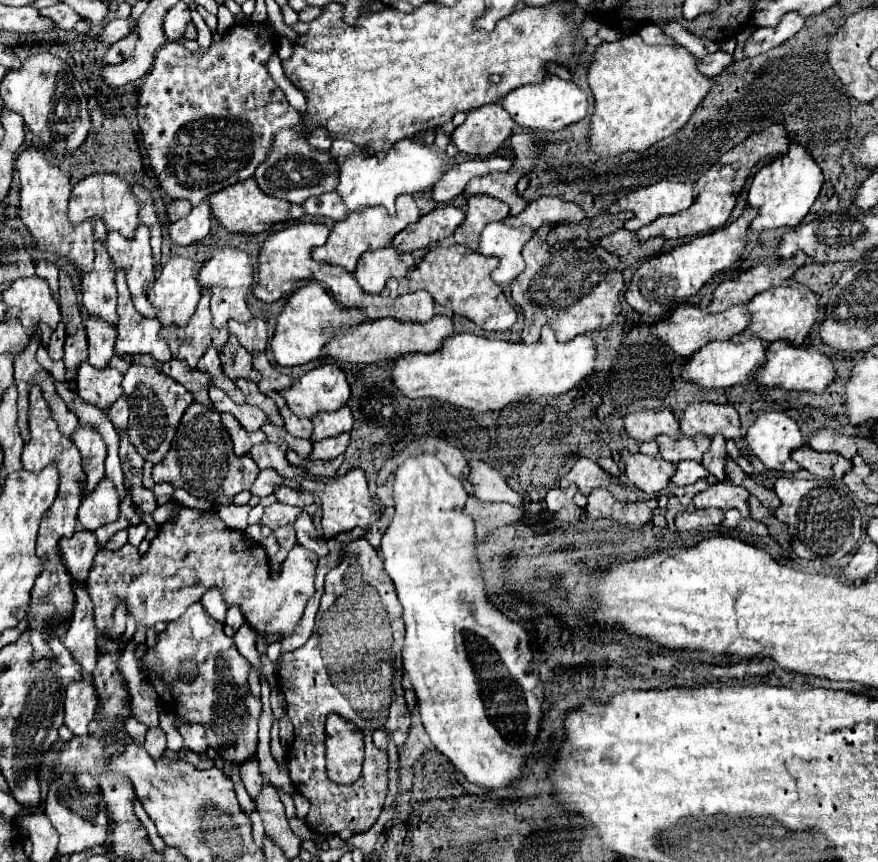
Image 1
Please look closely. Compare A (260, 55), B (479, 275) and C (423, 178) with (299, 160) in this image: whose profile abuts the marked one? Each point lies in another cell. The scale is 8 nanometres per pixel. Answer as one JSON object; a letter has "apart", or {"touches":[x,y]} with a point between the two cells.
{"A":{"touches":[272,145]},"B":"apart","C":{"touches":[338,167]}}

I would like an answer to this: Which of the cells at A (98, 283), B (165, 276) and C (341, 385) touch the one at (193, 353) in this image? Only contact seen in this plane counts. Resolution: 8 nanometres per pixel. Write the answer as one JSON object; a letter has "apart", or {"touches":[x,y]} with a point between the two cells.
{"A":"apart","B":{"touches":[190,315]},"C":"apart"}

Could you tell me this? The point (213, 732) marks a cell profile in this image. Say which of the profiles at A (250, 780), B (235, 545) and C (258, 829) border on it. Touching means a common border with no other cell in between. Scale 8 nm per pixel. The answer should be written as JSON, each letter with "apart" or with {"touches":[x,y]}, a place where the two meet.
{"A":{"touches":[245,758]},"B":{"touches":[184,612]},"C":"apart"}

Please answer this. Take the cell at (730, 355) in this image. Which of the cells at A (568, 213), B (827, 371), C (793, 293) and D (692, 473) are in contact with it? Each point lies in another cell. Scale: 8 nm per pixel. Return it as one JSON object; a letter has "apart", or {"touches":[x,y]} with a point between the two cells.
{"A":"apart","B":{"touches":[766,361]},"C":{"touches":[753,335]},"D":"apart"}

